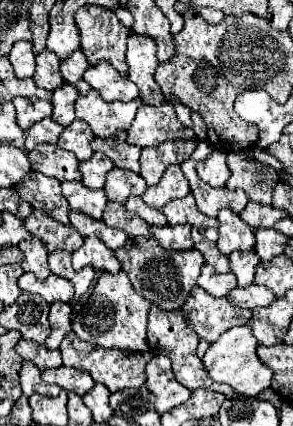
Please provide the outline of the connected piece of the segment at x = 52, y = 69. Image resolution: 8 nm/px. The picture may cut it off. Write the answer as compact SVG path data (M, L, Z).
M49 49L37 55L37 71L33 75L33 81L47 91L55 91L59 85L63 85L63 77L59 73L59 57Z

